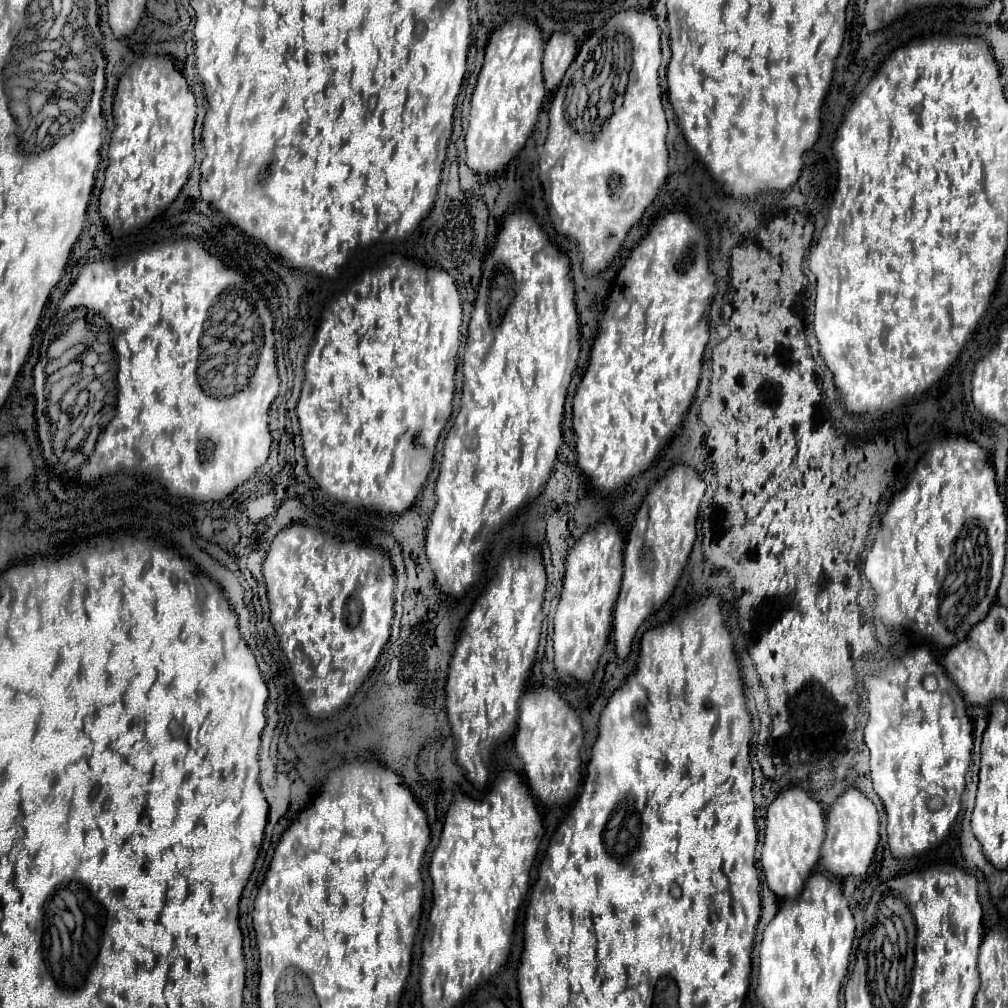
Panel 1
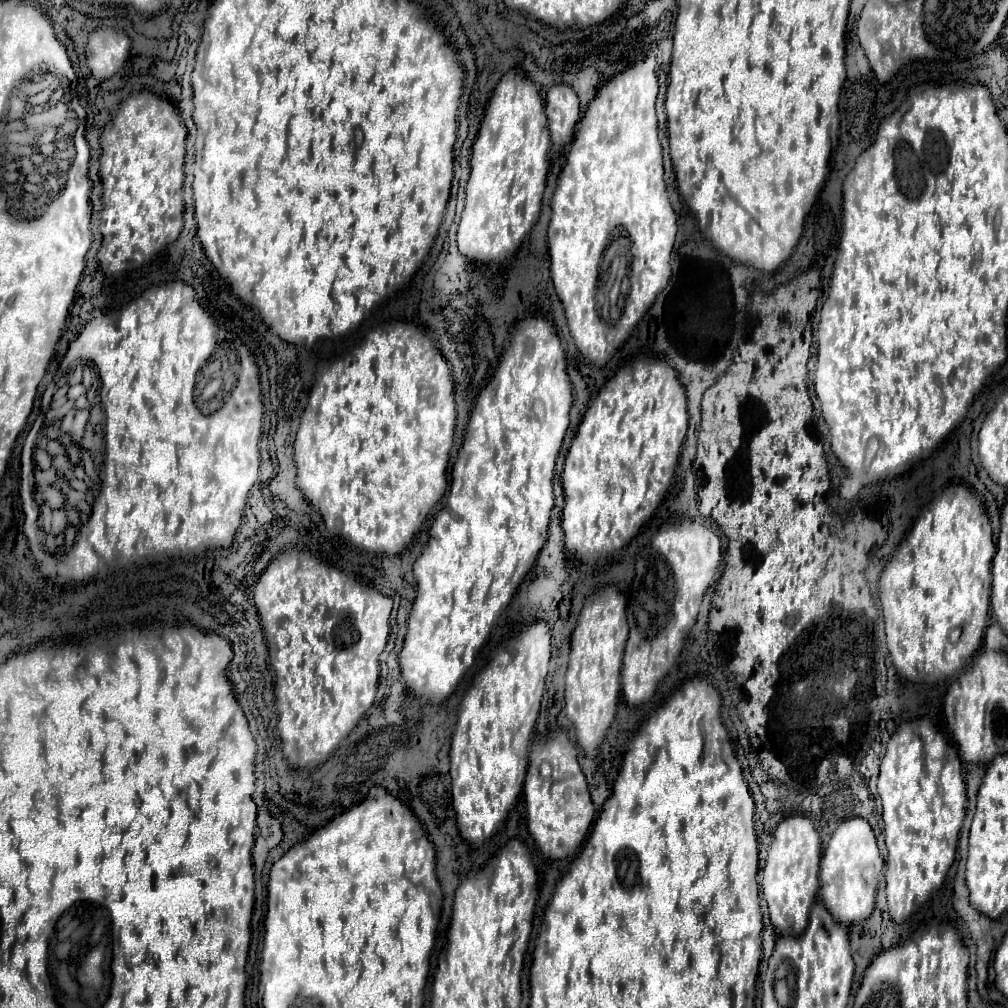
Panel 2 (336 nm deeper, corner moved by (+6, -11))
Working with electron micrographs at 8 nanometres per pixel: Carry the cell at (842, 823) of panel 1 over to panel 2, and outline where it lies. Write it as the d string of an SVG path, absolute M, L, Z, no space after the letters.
M864 818L844 820L832 834L820 864L820 894L822 902L832 912L832 918L846 928L854 922L866 920L876 902L876 886L880 880L884 860L878 852L874 832Z

